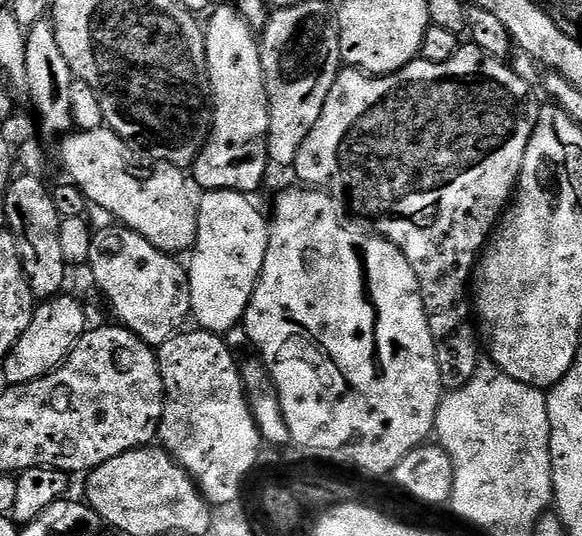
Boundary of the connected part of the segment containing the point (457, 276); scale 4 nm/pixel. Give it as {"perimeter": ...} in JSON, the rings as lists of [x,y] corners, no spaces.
{"perimeter":[[[464,43],[458,52],[450,55],[450,59],[446,59],[446,63],[430,63],[417,59],[385,77],[373,77],[371,73],[363,73],[361,69],[341,68],[340,74],[334,79],[334,87],[330,87],[330,95],[326,95],[322,115],[318,115],[318,123],[314,123],[314,131],[310,131],[310,135],[306,135],[306,140],[302,142],[302,147],[298,147],[294,166],[296,177],[300,180],[297,182],[308,187],[335,191],[337,194],[344,193],[343,200],[346,205],[348,200],[347,208],[349,210],[352,208],[358,216],[365,217],[379,236],[385,237],[389,243],[402,251],[402,255],[406,255],[406,263],[414,267],[422,303],[426,307],[430,335],[434,339],[434,355],[438,359],[438,375],[445,390],[448,391],[466,387],[466,383],[470,383],[470,379],[474,379],[474,375],[480,369],[482,341],[478,336],[478,325],[474,320],[473,310],[470,308],[468,294],[470,282],[480,254],[488,244],[488,239],[492,236],[504,210],[513,200],[514,190],[520,180],[520,168],[524,162],[526,147],[536,126],[538,112],[536,97],[532,94],[531,87],[510,66],[511,64],[486,55],[478,46]]]}

